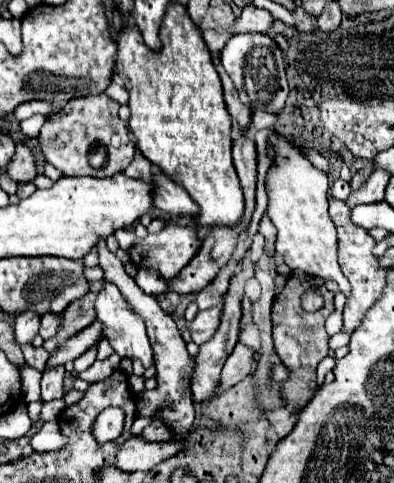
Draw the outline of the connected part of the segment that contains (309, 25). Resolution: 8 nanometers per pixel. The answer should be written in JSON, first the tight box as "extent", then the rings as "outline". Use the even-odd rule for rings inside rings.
{"extent":[294,8,317,33],"outline":[[[297,8],[294,16],[298,21],[296,25],[296,29],[298,31],[311,33],[317,28],[316,20],[311,18],[311,16],[304,14],[304,12],[300,10],[300,8]]]}

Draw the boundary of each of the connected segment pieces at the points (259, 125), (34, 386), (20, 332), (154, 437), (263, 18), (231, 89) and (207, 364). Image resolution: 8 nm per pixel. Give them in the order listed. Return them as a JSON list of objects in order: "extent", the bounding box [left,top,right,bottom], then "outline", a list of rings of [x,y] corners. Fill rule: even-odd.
[{"extent":[253,112,277,130],"outline":[[[253,112],[253,128],[255,130],[263,130],[263,128],[271,128],[271,124],[275,124],[277,116],[269,114],[269,112]]]},{"extent":[20,364,42,404],"outline":[[[24,364],[20,369],[22,398],[26,404],[40,400],[42,373]]]},{"extent":[15,310,41,344],"outline":[[[31,310],[19,314],[19,316],[15,318],[17,342],[19,342],[19,344],[31,342],[31,340],[37,336],[37,332],[39,332],[39,322],[41,322],[39,314],[35,314],[35,312],[31,312]]]},{"extent":[141,418,173,442],"outline":[[[155,418],[141,434],[147,442],[161,442],[161,440],[173,440],[173,432],[171,428],[161,420],[161,418]]]},{"extent":[229,4,275,34],"outline":[[[247,4],[243,8],[241,18],[237,18],[233,22],[233,30],[229,30],[229,34],[239,34],[239,32],[267,32],[273,22],[275,22],[275,18],[271,16],[269,10],[257,8],[255,4]]]},{"extent":[215,60,253,132],"outline":[[[215,60],[215,68],[217,68],[217,72],[219,72],[219,76],[221,76],[221,82],[223,82],[225,104],[227,104],[227,108],[229,108],[229,114],[233,116],[233,120],[237,120],[237,128],[239,128],[241,132],[249,130],[249,126],[251,126],[251,112],[253,112],[253,110],[251,110],[249,106],[245,106],[245,104],[237,98],[237,90],[235,90],[235,86],[233,86],[231,78],[225,74],[223,66],[217,64],[217,60]]]},{"extent":[191,252,255,404],"outline":[[[247,252],[247,254],[243,256],[243,264],[239,266],[239,270],[231,276],[229,292],[227,292],[225,304],[223,304],[221,326],[219,326],[219,330],[215,332],[215,336],[213,336],[209,342],[201,344],[199,354],[197,354],[197,358],[195,358],[195,378],[193,378],[193,382],[191,382],[191,390],[193,390],[195,402],[199,402],[199,404],[205,402],[205,400],[209,400],[209,398],[215,394],[215,390],[217,390],[217,386],[219,386],[219,378],[221,378],[223,364],[225,364],[227,356],[233,352],[233,348],[235,348],[235,344],[237,344],[239,318],[241,318],[241,298],[243,298],[243,294],[245,294],[245,282],[247,282],[249,278],[253,278],[253,274],[255,274],[255,264],[253,264],[253,260],[251,260],[251,254]]]}]

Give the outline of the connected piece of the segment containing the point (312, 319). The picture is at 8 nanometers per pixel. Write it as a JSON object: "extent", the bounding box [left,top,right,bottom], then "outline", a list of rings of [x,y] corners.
{"extent":[271,276,333,408],"outline":[[[295,276],[289,278],[287,286],[277,294],[277,298],[273,302],[273,314],[271,314],[275,350],[277,350],[283,366],[289,370],[289,380],[281,382],[281,398],[285,398],[287,404],[295,404],[297,408],[303,408],[307,404],[307,400],[311,398],[313,390],[317,388],[315,368],[329,352],[329,346],[327,346],[329,334],[325,332],[325,320],[333,312],[333,292],[329,292],[325,286],[317,286],[317,290],[325,298],[325,306],[317,312],[305,312],[301,308],[301,294],[309,288],[315,288],[315,286],[311,286],[309,280],[295,278]]]}

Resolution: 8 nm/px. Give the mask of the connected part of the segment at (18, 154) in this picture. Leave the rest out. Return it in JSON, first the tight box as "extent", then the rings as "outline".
{"extent":[5,144,37,184],"outline":[[[17,144],[17,150],[15,150],[15,154],[13,154],[13,158],[5,170],[7,170],[9,178],[15,180],[17,184],[31,182],[37,176],[35,156],[33,156],[31,148],[27,148],[25,144]]]}

